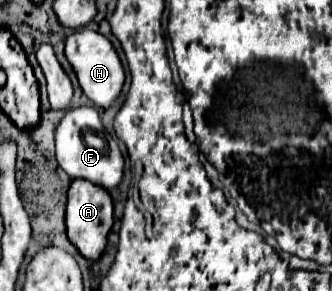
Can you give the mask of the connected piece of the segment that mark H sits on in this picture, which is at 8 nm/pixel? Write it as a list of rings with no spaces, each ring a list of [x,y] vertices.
[[[93,29],[77,31],[77,33],[69,35],[65,41],[65,57],[71,63],[71,67],[75,69],[83,93],[97,107],[101,107],[101,109],[111,107],[113,101],[119,97],[123,83],[125,83],[125,69],[121,65],[121,59],[115,53],[111,41]]]

